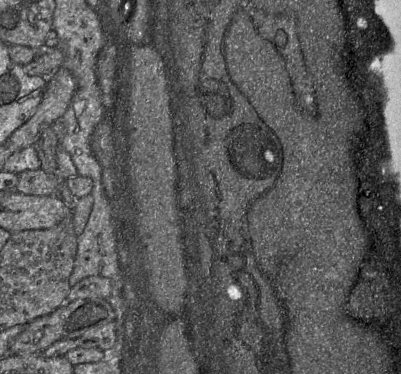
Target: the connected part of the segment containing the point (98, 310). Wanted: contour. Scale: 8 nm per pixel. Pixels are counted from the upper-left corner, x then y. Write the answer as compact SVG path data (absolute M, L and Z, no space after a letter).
M87 296L85 298L68 299L62 306L48 315L34 319L25 325L25 329L13 340L8 354L31 355L41 354L54 342L60 339L72 341L104 341L101 324L94 324L96 320L113 313L110 302L105 297Z

